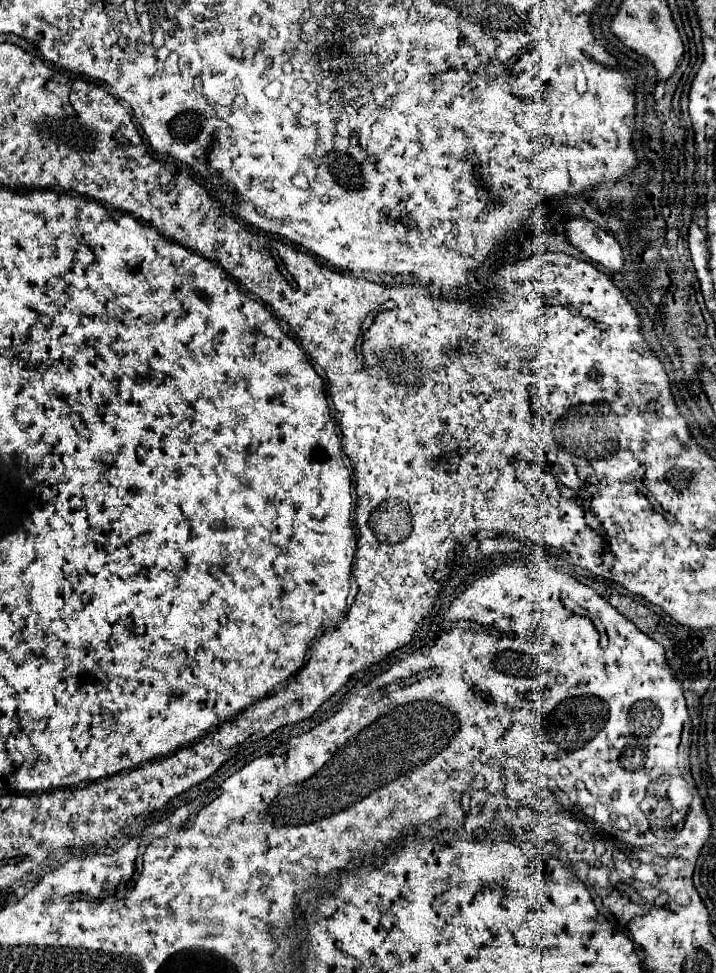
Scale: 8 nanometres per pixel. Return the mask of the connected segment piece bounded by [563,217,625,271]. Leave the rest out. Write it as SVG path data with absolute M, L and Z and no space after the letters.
M569 217L563 225L567 241L577 247L581 253L585 253L591 261L611 269L621 271L625 265L621 245L605 233L597 223L585 219L585 217Z

